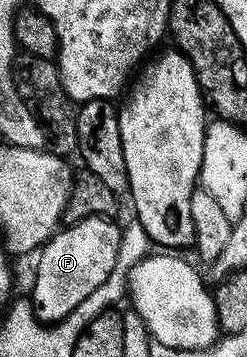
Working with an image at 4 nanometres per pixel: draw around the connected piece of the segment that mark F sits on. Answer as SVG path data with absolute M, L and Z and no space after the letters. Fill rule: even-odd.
M90 216L60 227L55 235L42 245L35 264L35 285L29 300L35 314L45 325L56 324L65 319L79 303L101 286L117 262L120 225L105 216Z

